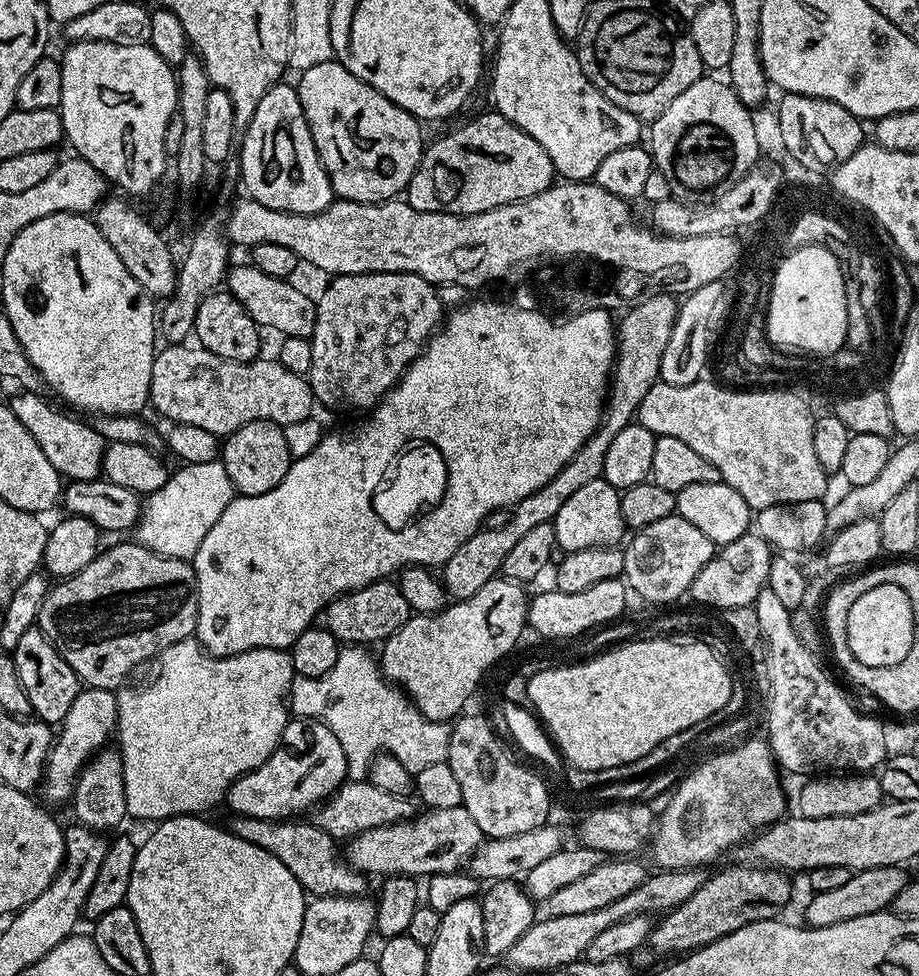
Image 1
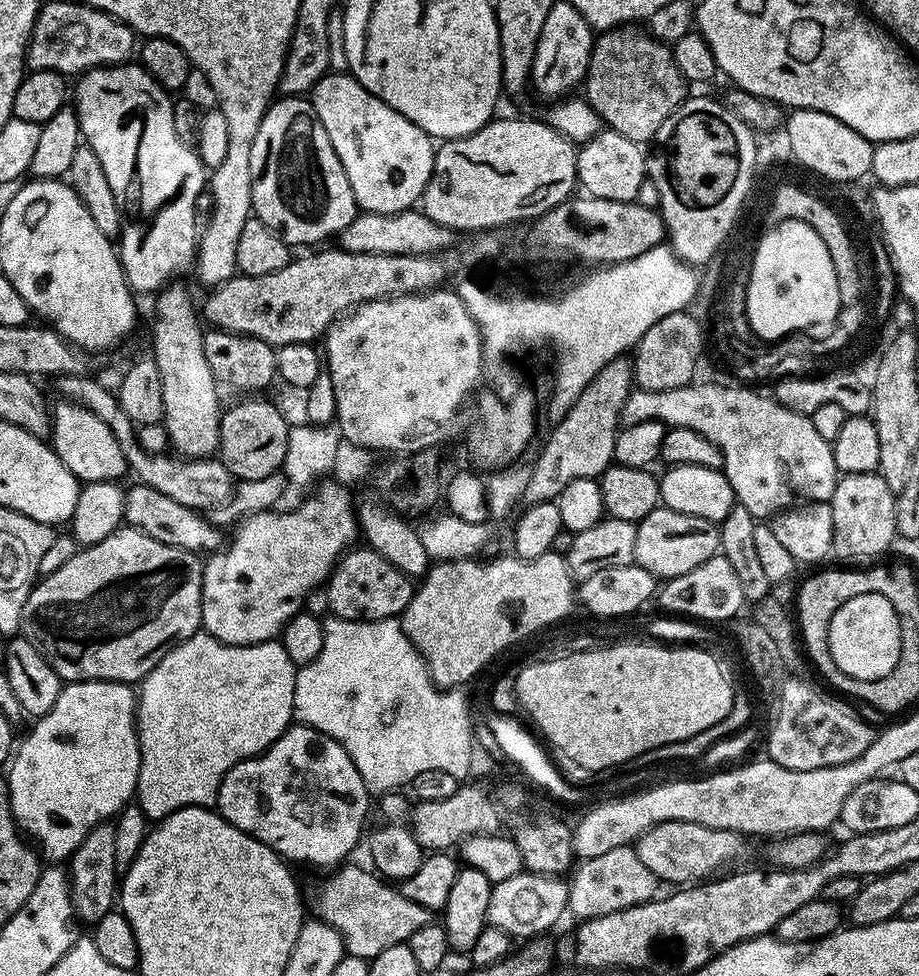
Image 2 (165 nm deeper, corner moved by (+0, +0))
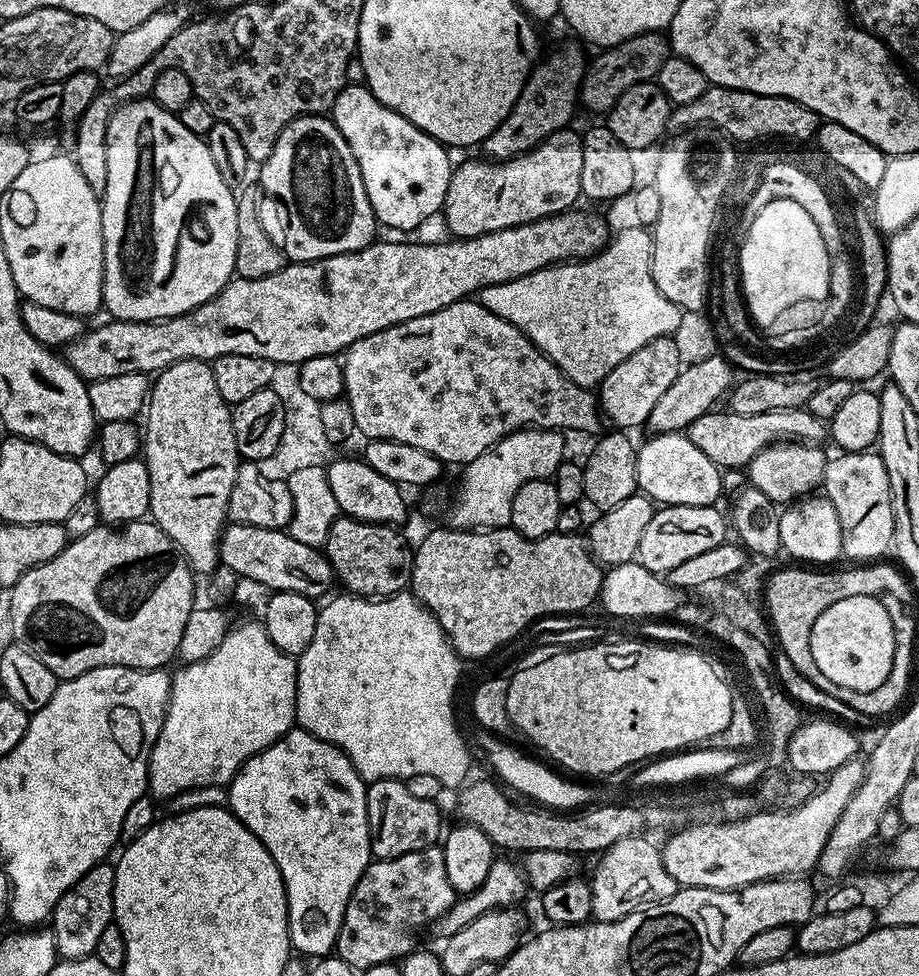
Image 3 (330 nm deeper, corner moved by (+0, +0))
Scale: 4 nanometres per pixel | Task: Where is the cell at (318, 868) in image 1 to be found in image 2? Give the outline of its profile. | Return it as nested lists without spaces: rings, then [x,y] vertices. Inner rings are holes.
[[[345,862],[329,871],[328,880],[322,881],[316,892],[315,915],[338,930],[347,955],[373,960],[382,954],[382,950],[405,943],[414,930],[422,930],[422,926],[433,923],[434,913],[431,910],[418,906],[418,902],[410,902],[399,887],[393,886],[375,871],[352,863]]]

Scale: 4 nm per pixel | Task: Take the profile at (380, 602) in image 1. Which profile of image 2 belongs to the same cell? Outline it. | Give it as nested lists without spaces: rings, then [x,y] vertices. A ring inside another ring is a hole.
[[[356,546],[336,561],[332,575],[326,581],[328,608],[338,620],[374,622],[399,617],[406,610],[414,591],[413,581],[396,566],[390,566],[382,554],[373,548]]]

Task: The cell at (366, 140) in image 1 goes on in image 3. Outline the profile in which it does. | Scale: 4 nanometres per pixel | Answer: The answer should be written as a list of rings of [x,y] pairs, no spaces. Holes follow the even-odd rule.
[[[348,84],[338,94],[334,102],[330,119],[336,129],[346,138],[354,158],[358,162],[358,170],[362,170],[362,182],[366,186],[366,198],[370,198],[370,206],[374,210],[377,221],[388,228],[397,228],[400,232],[408,232],[419,224],[424,224],[432,215],[439,213],[444,206],[446,186],[450,186],[450,178],[454,160],[448,157],[449,149],[430,134],[418,130],[402,114],[390,110],[364,84]]]

